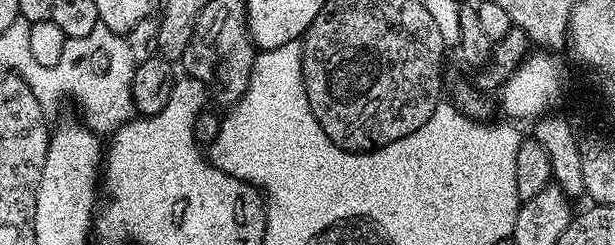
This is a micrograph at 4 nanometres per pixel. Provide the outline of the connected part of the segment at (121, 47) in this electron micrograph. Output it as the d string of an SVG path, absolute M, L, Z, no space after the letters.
M100 24L93 32L89 32L89 36L67 38L61 60L58 60L56 66L41 67L39 74L35 74L35 78L30 78L27 83L44 111L51 112L63 97L75 97L83 109L82 125L89 130L104 132L110 126L119 126L129 121L131 114L136 113L131 95L131 81L136 65L137 59L126 37Z

